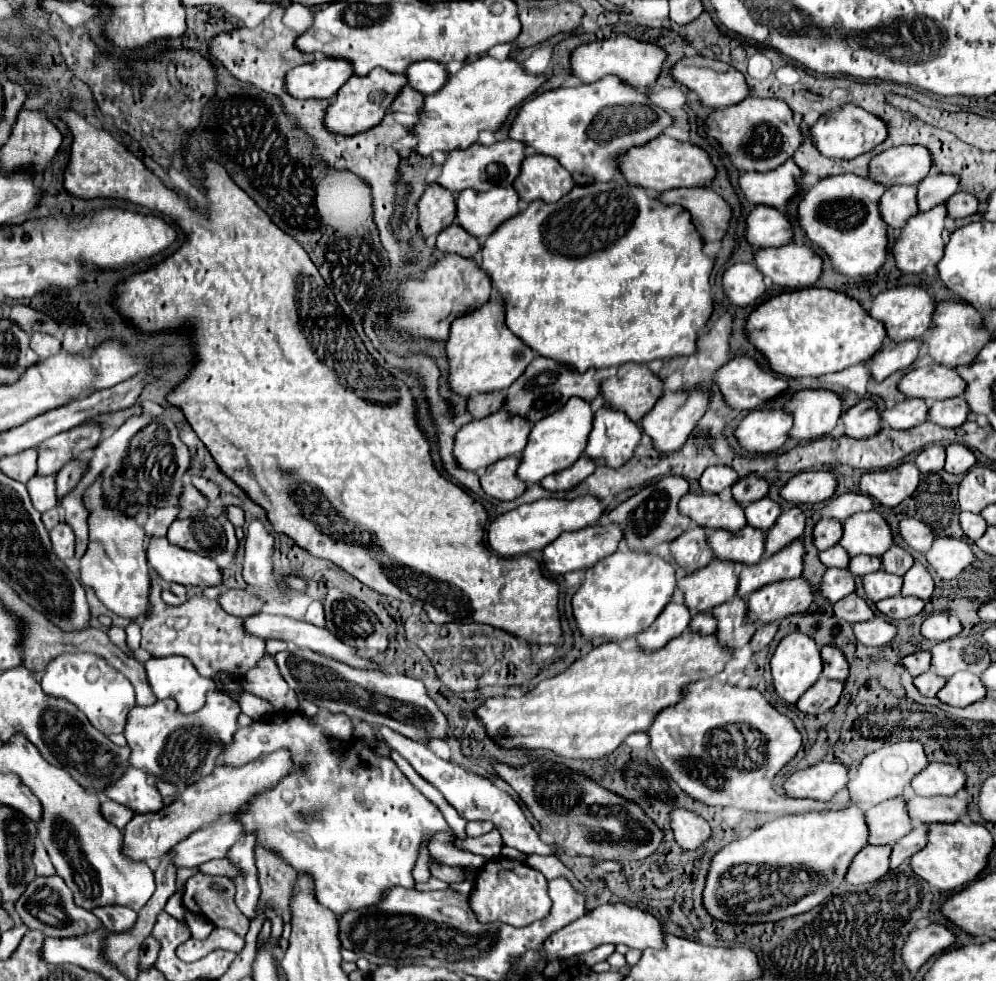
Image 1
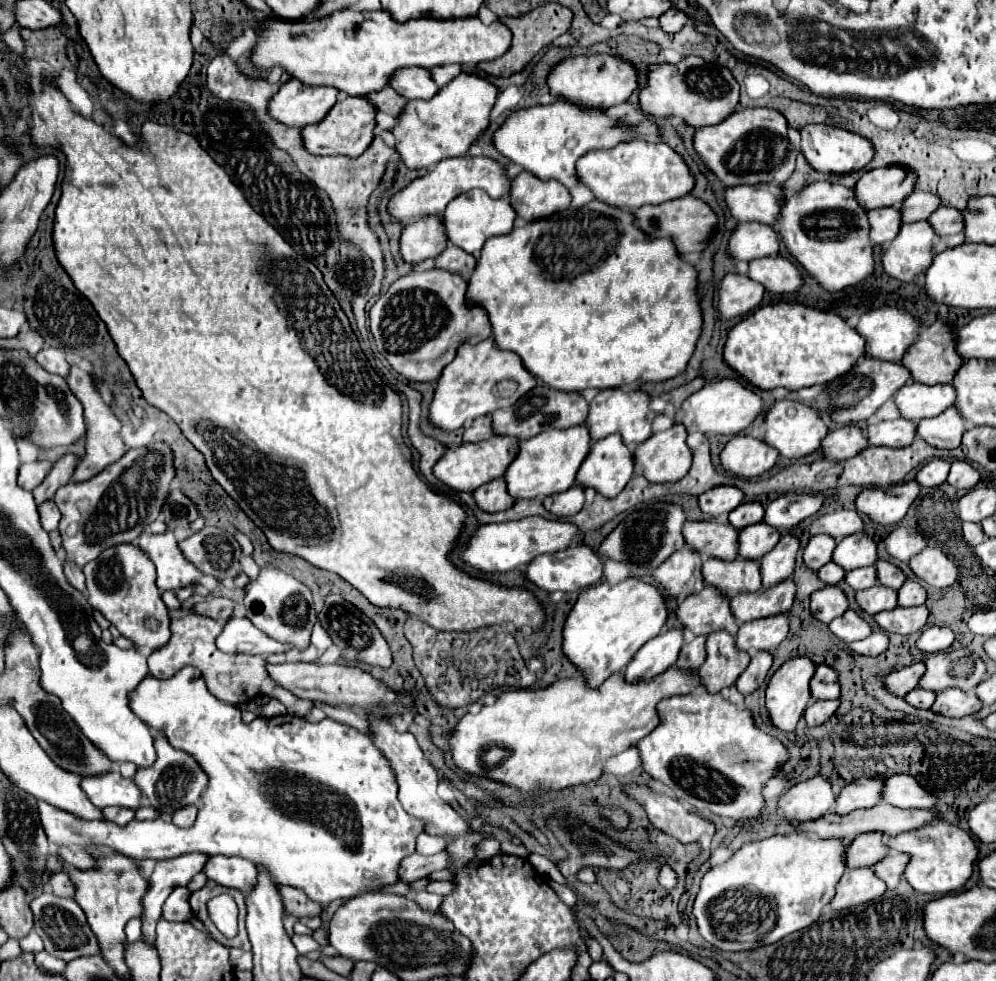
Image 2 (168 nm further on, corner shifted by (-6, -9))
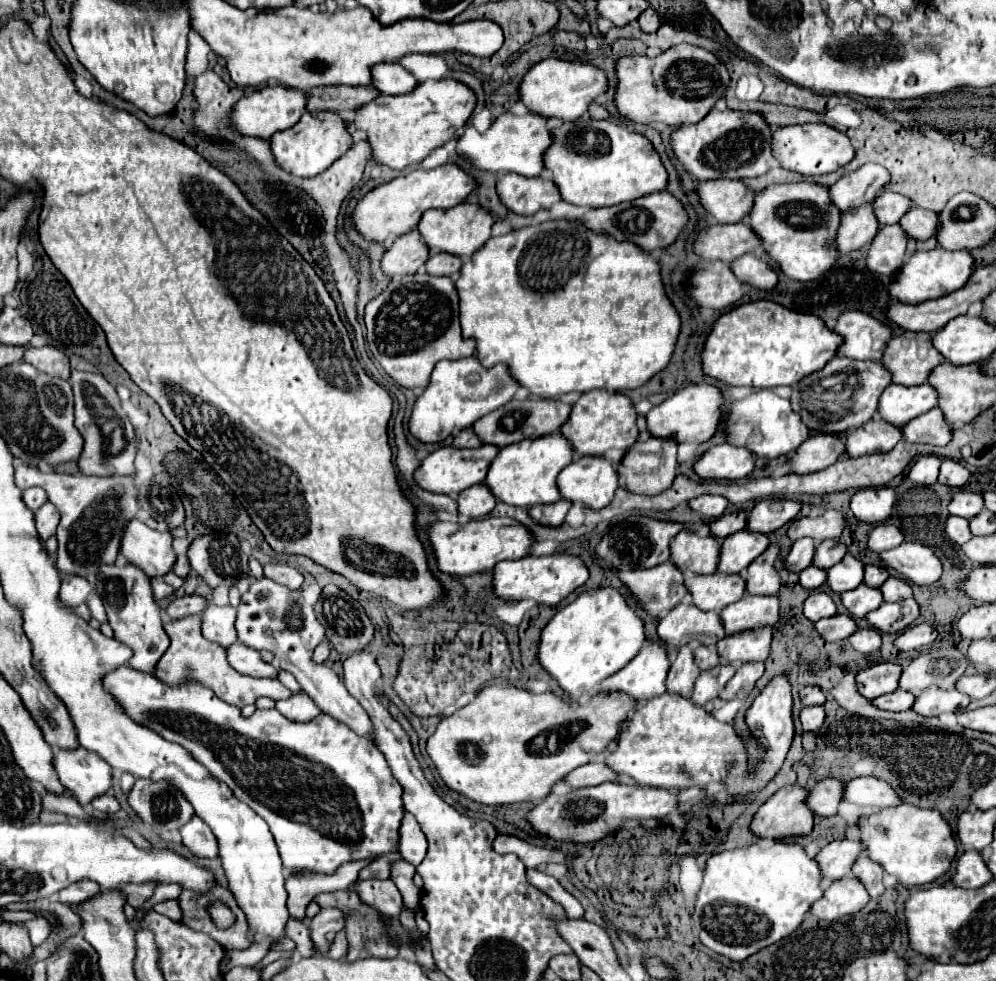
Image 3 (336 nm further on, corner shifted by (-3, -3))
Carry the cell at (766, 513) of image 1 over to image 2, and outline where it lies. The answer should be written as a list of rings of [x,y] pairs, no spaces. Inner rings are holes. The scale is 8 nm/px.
[[[759,522],[747,526],[739,532],[739,548],[737,556],[743,560],[761,560],[767,552],[775,548],[781,534],[775,528],[767,528],[767,524]]]

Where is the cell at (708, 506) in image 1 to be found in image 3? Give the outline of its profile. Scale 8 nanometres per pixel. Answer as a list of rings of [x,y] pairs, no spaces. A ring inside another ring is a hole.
[[[680,530],[680,534],[672,540],[672,546],[670,546],[670,560],[684,572],[684,570],[690,570],[694,574],[712,574],[716,572],[716,566],[718,566],[718,558],[720,558],[720,540],[714,538],[714,536],[698,536],[690,530]]]

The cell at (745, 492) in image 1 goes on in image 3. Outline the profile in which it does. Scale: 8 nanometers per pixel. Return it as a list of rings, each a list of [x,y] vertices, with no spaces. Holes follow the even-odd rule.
[[[736,510],[736,512],[724,514],[724,516],[716,518],[716,520],[712,520],[710,534],[712,536],[716,534],[716,538],[726,538],[726,536],[730,536],[730,534],[746,528],[746,524],[748,524],[746,518],[748,518],[748,512],[744,512],[744,510]]]

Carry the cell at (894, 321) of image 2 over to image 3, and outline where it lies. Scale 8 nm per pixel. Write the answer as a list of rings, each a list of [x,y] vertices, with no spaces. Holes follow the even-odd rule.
[[[860,310],[840,314],[834,332],[844,338],[840,352],[854,360],[880,360],[884,346],[892,340],[892,328],[888,324]]]

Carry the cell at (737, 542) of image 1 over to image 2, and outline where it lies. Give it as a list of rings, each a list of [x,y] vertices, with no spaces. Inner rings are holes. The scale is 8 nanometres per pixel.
[[[705,560],[703,562],[703,580],[707,586],[717,588],[723,596],[733,598],[739,592],[757,592],[761,590],[761,576],[759,576],[759,562],[755,560],[733,560],[731,564],[723,564],[721,560]]]

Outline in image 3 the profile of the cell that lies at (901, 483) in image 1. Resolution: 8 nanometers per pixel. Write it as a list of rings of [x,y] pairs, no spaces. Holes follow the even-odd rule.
[[[888,486],[868,488],[868,490],[858,490],[852,496],[850,510],[862,522],[880,524],[880,522],[886,522],[890,518],[894,502],[896,502],[894,488],[888,488]]]

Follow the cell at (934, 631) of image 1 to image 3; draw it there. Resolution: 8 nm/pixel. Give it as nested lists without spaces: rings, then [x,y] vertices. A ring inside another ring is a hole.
[[[922,622],[918,626],[910,626],[908,630],[904,630],[900,634],[900,638],[894,642],[898,650],[910,652],[910,650],[918,650],[922,646],[932,644],[938,638],[938,632],[934,626],[930,626],[928,622]]]

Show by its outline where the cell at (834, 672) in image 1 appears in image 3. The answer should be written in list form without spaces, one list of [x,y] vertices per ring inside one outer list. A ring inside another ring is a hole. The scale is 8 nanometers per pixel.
[[[804,686],[800,690],[800,700],[804,706],[814,706],[814,704],[824,704],[826,696],[818,686]]]

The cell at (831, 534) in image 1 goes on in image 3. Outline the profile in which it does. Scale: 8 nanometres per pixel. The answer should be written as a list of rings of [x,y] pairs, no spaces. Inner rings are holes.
[[[812,538],[796,540],[790,554],[786,556],[786,568],[792,572],[802,572],[812,564],[814,550],[816,550],[816,542],[812,542]]]

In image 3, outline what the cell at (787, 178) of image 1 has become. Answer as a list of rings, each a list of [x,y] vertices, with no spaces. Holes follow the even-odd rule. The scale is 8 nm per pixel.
[[[708,180],[698,184],[698,196],[708,214],[718,222],[740,222],[752,210],[756,192],[742,180]]]

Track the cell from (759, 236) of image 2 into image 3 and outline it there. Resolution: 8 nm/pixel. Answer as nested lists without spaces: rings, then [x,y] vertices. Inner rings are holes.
[[[714,224],[708,226],[694,244],[694,250],[702,260],[722,260],[732,262],[742,254],[760,248],[760,236],[746,224]]]

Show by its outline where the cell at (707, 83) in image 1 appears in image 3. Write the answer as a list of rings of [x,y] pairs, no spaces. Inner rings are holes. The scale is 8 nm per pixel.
[[[678,44],[656,58],[620,58],[616,64],[616,74],[618,88],[614,102],[626,118],[638,124],[696,124],[714,108],[714,104],[724,96],[724,90],[728,90],[730,84],[726,66],[712,52],[692,44]]]

